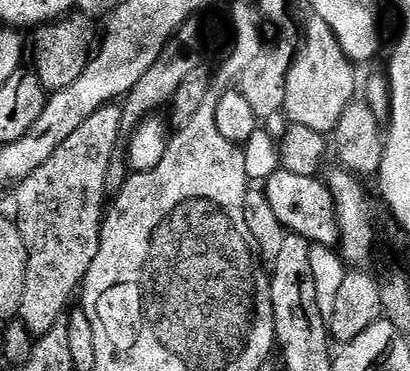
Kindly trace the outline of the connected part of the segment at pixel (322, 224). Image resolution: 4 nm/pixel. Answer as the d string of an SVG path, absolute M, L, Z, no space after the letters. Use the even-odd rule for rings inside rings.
M279 168L263 182L267 203L271 203L279 223L286 231L307 239L312 246L336 246L341 240L335 199L328 184L320 176L294 175L292 171Z

